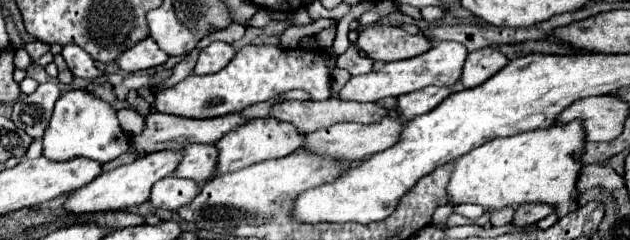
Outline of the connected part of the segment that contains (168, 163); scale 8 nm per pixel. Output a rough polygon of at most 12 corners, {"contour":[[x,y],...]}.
{"contour":[[181,150],[139,156],[75,190],[65,210],[143,204],[171,176]]}

